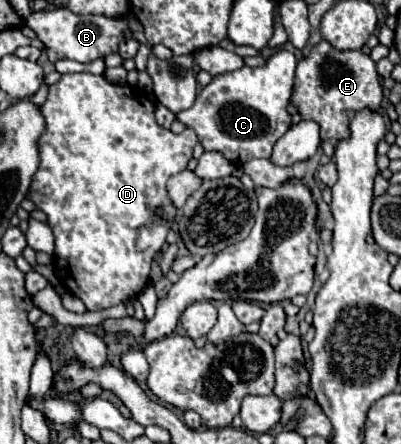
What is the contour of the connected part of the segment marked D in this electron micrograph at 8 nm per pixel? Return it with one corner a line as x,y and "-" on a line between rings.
82,72
82,74
64,74
60,82
50,86
48,92
48,100
44,102
44,106
40,108
44,120
46,120
46,130
44,134
38,138
38,152
40,152
40,166
32,178
30,184
30,194
28,198
36,204
38,210
42,210
48,216
48,226
54,232
56,238
56,268
60,270
60,278
64,282
64,286
70,288
70,292
74,292
88,310
100,310
106,306
114,306
118,302
124,302
128,298
136,298
144,286
148,284
148,274
150,274
150,266
154,260
154,254
162,248
166,232
170,230
170,224
176,220
176,206
170,202
168,190
166,190
166,182
172,174
182,172
188,166
188,160
192,158
192,150
198,142
194,130
186,128
180,134
174,134
172,130
160,126
154,118
154,100
138,86
130,86
130,84
112,84
106,80
106,76
96,76
90,72

